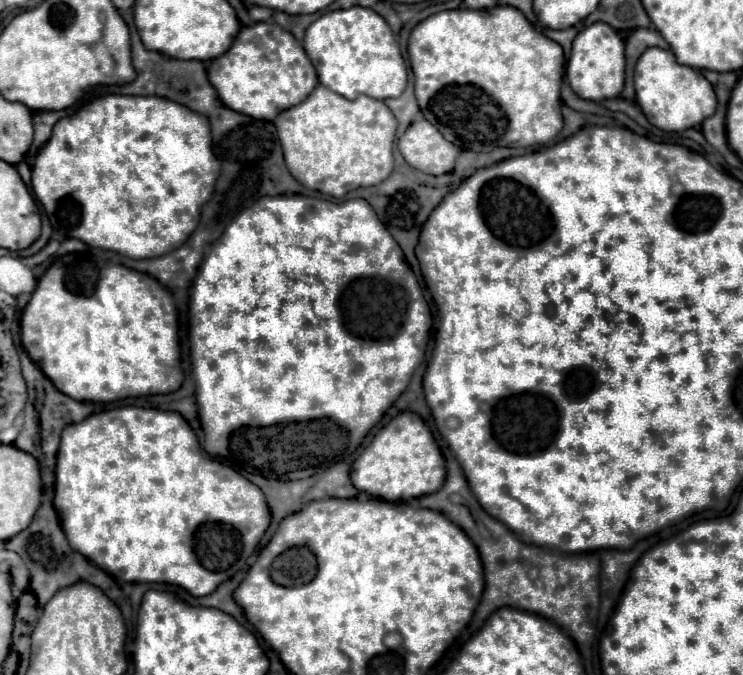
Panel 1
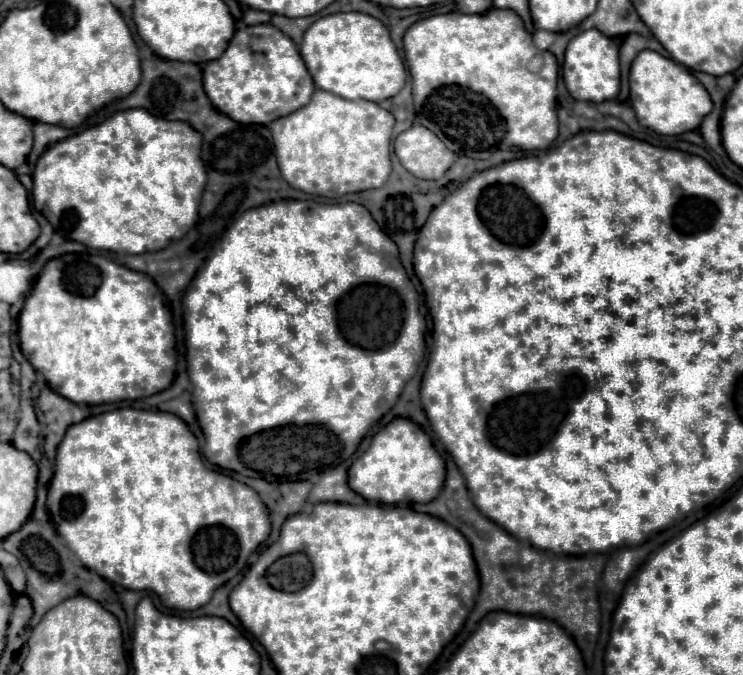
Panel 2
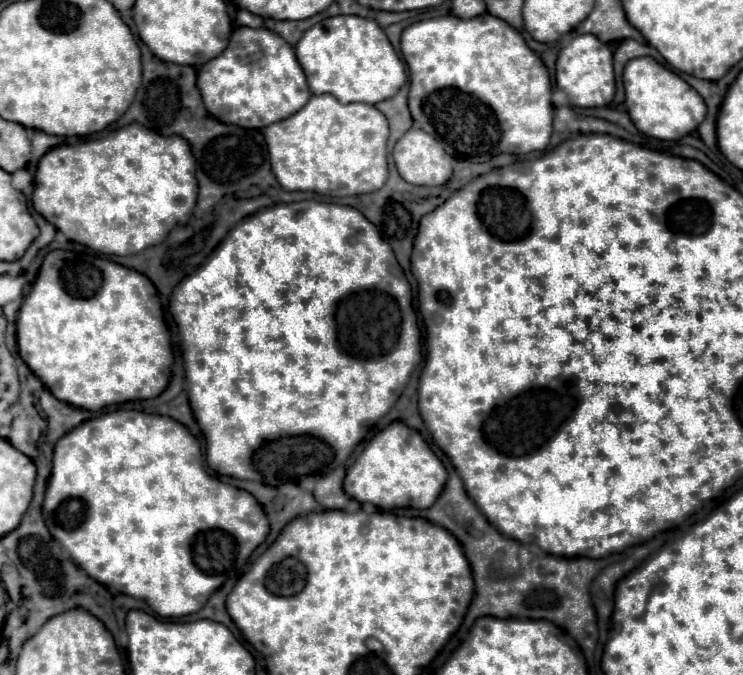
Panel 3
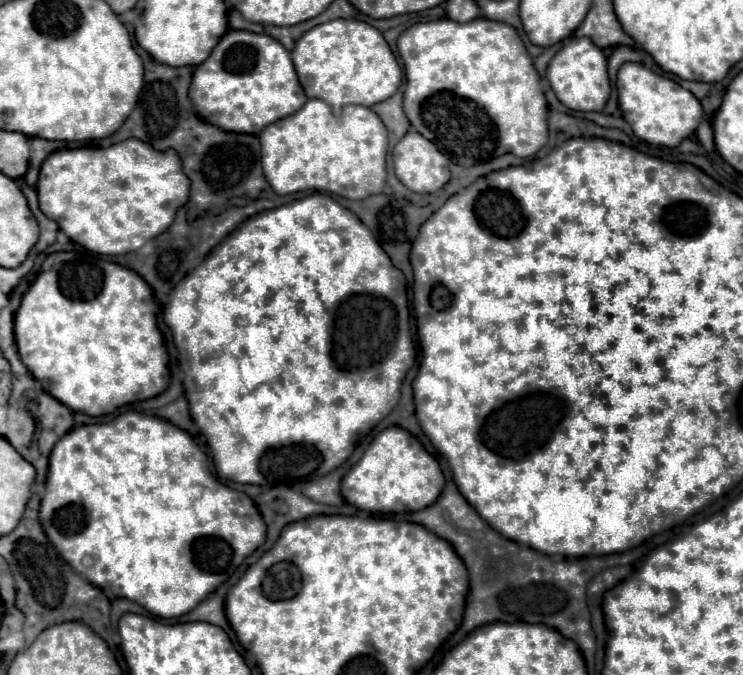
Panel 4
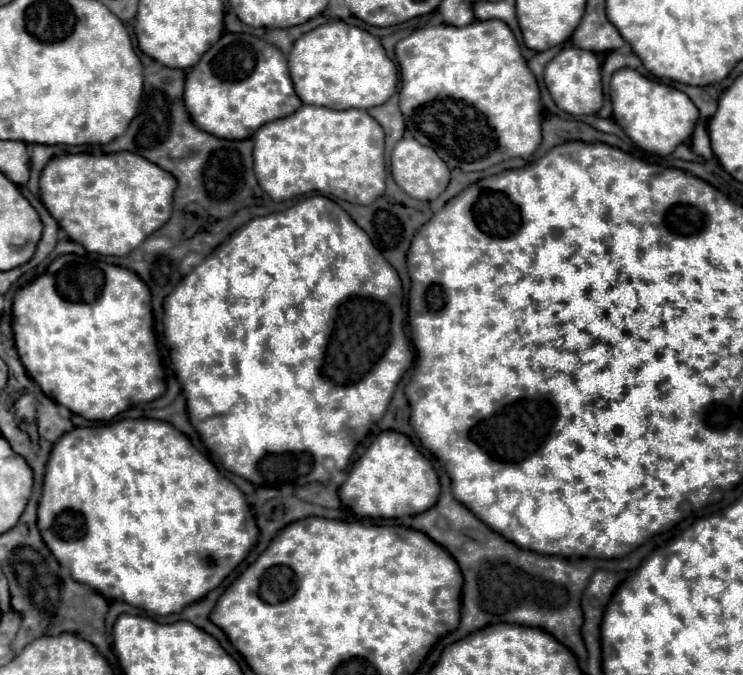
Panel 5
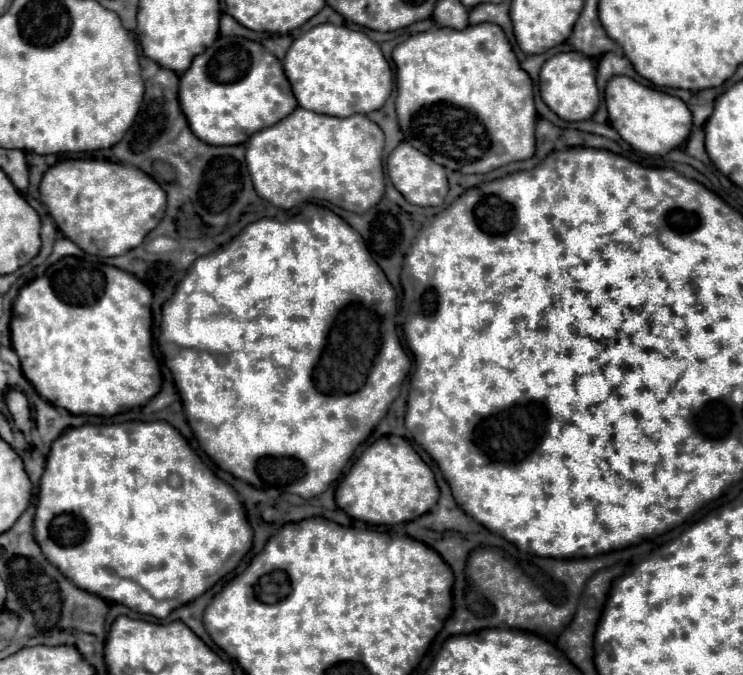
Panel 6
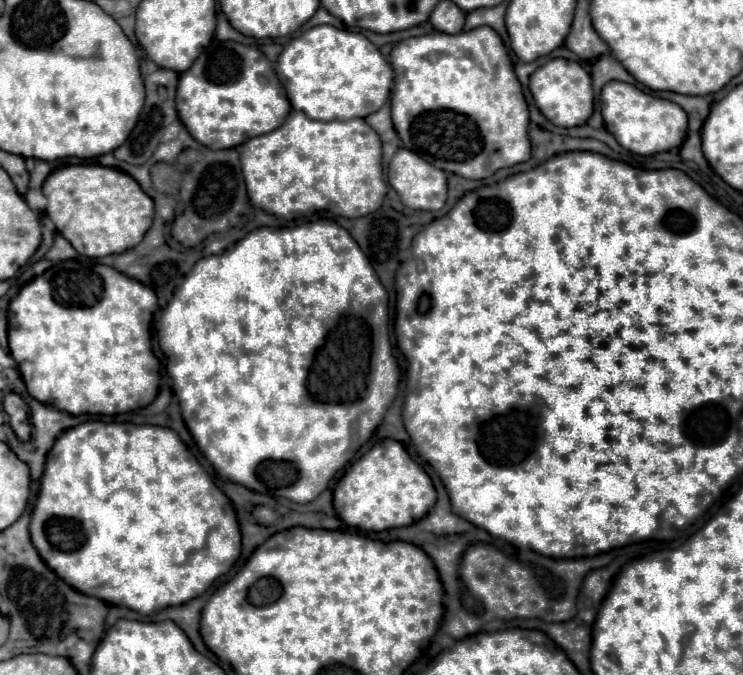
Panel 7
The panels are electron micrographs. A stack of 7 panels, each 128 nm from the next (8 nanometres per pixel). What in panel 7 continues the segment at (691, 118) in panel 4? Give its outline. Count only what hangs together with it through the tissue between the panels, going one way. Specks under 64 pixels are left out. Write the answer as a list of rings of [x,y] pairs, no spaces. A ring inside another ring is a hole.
[[[614,80],[602,88],[600,106],[602,106],[606,130],[614,134],[614,138],[620,142],[622,148],[634,154],[650,156],[658,152],[668,152],[672,148],[678,148],[684,142],[688,130],[688,116],[678,104],[670,100],[656,98],[632,84]]]

